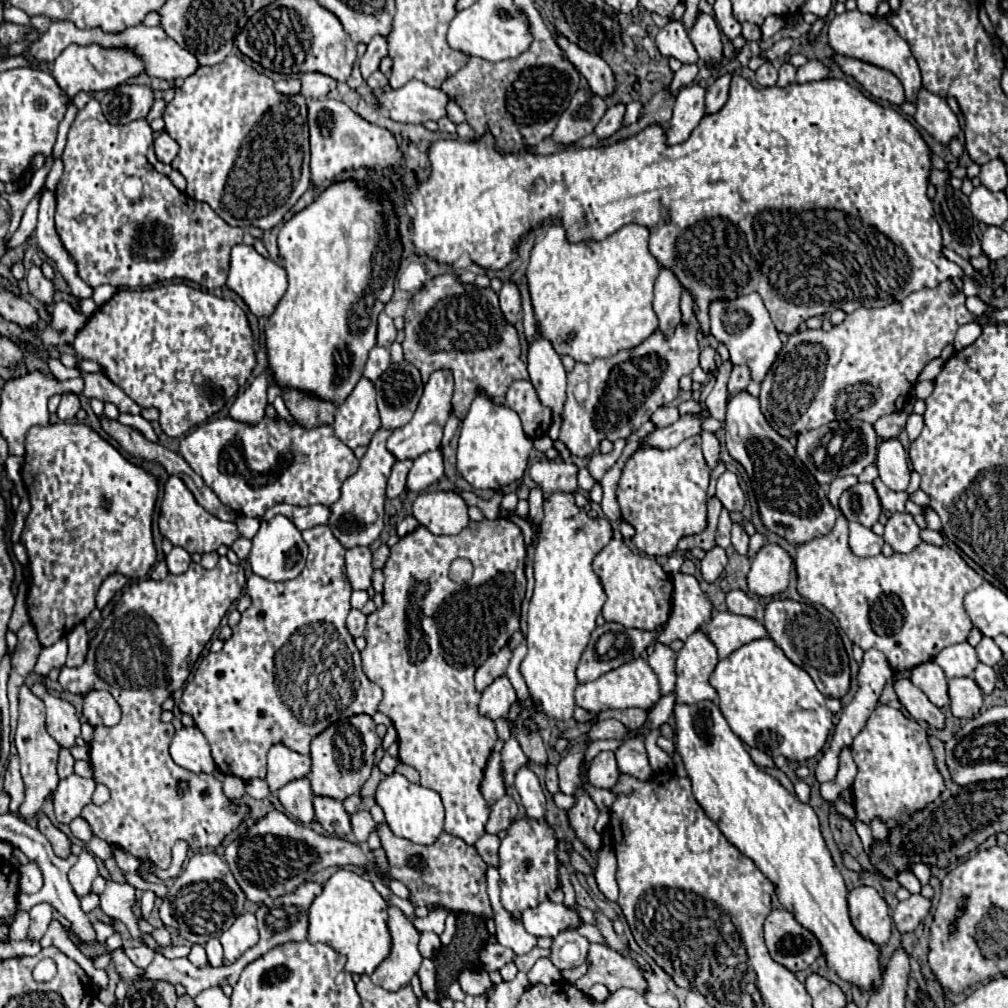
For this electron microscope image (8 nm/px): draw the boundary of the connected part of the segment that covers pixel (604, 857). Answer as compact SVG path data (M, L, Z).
M601 846L599 850L599 864L595 868L595 880L599 890L607 896L607 900L617 900L617 882L615 882L615 870L617 870L617 862L615 862L615 854L611 846Z

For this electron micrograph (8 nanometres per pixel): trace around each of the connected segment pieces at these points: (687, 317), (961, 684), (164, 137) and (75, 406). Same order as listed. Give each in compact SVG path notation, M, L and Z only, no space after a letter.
M683 290L681 294L680 311L683 322L691 322L691 320L695 318L694 299L693 296L686 290Z
M951 678L949 680L951 712L957 718L973 718L983 706L983 692L973 678Z
M161 132L161 136L155 140L153 148L155 148L157 160L163 162L163 164L171 164L173 158L177 156L177 152L179 152L179 144L167 132Z
M63 394L61 404L57 408L57 416L61 420L73 420L75 414L79 412L79 408L81 408L81 402L79 402L77 394Z

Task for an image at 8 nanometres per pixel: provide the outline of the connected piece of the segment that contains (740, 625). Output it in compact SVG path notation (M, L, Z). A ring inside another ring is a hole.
M717 612L709 624L705 624L705 632L709 634L711 642L717 646L719 658L729 656L733 650L741 648L743 644L767 638L767 630L755 618L731 614L731 612Z

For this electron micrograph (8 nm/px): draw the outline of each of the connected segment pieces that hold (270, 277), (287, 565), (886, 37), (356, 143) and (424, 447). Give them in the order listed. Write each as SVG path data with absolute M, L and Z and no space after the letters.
M237 244L231 250L231 268L229 268L227 286L245 300L245 304L249 306L249 310L255 316L261 318L261 316L271 316L277 302L285 294L285 290L287 290L287 274L277 262L273 262L269 258L263 258L253 246Z
M275 516L269 522L261 522L261 528L259 528L257 536L253 538L253 548L249 554L251 570L257 576L261 576L265 580L273 580L273 582L291 580L301 574L305 560L307 560L307 544L305 544L301 532L297 530L297 526L287 516Z
M847 10L829 22L827 34L829 46L837 54L847 56L847 58L855 58L855 60L863 60L867 64L873 64L873 66L879 66L879 68L893 72L901 80L907 100L915 102L917 90L921 88L921 70L917 66L917 60L911 54L909 44L897 34L897 30L891 24L879 20L877 16L863 14L859 10L855 10L855 12Z
M307 100L309 108L309 132L311 132L311 180L315 184L321 184L327 178L333 178L349 168L361 168L361 166L373 166L373 168L389 168L393 166L401 150L395 142L395 136L375 126L367 120L363 120L359 114L355 114L347 104L339 100Z
M441 368L441 370L435 370L431 374L431 378L427 380L425 384L425 390L423 390L423 396L421 396L421 402L413 414L413 418L401 426L401 428L395 428L391 438L387 440L387 448L389 452L397 458L397 460L405 460L405 458L417 458L419 454L423 452L431 452L431 450L437 450L441 446L441 438L443 438L443 428L445 428L445 422L453 410L451 406L451 398L453 398L453 378L451 378L451 370L447 368Z

